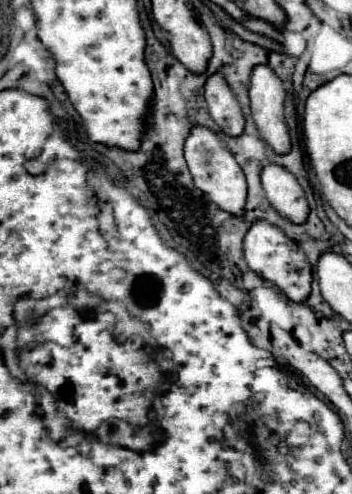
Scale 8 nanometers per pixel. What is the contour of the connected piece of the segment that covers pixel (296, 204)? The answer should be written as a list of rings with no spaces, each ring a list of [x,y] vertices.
[[[268,164],[262,168],[260,180],[268,202],[284,218],[290,218],[290,222],[306,222],[308,202],[302,186],[292,172],[288,172],[284,166]]]

